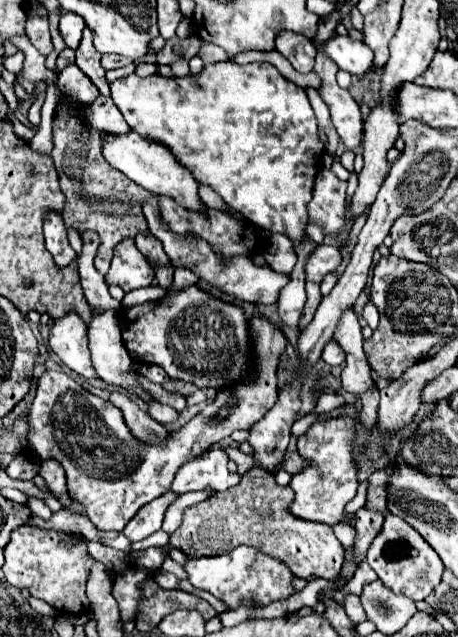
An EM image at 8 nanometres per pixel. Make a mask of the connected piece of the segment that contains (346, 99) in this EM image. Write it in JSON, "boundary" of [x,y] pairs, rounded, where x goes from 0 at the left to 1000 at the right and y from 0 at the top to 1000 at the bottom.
{"boundary":[[[692,83],[692,99],[683,111],[701,121],[701,137],[692,143],[723,174],[723,187],[740,215],[749,218],[758,234],[779,234],[793,212],[788,174],[766,146],[736,133],[731,118],[740,105],[718,89],[710,89],[710,83]]]}

